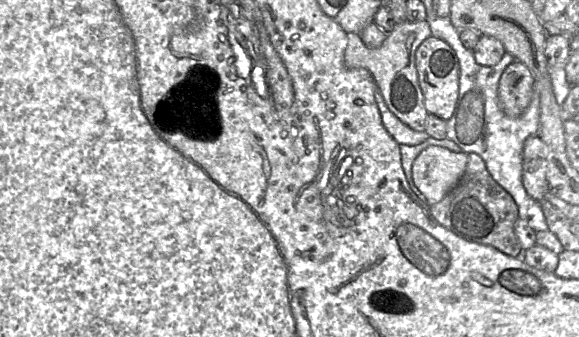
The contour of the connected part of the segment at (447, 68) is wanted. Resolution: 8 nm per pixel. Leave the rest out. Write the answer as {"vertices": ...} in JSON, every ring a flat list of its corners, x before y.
{"vertices":[[429,36,415,52,415,67,428,114,447,121,454,112,459,93,459,61,455,51,444,40]]}

